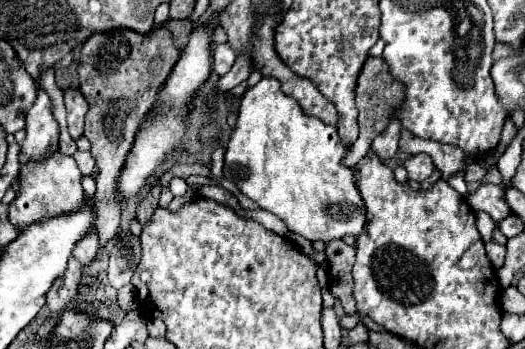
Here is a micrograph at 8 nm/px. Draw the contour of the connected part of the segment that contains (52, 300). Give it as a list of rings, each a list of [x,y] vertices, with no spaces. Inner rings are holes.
[[[70,258],[64,276],[58,278],[52,284],[50,292],[46,294],[46,306],[50,308],[50,312],[64,310],[76,298],[80,288],[80,278],[82,278],[82,266],[78,264],[78,260]]]

